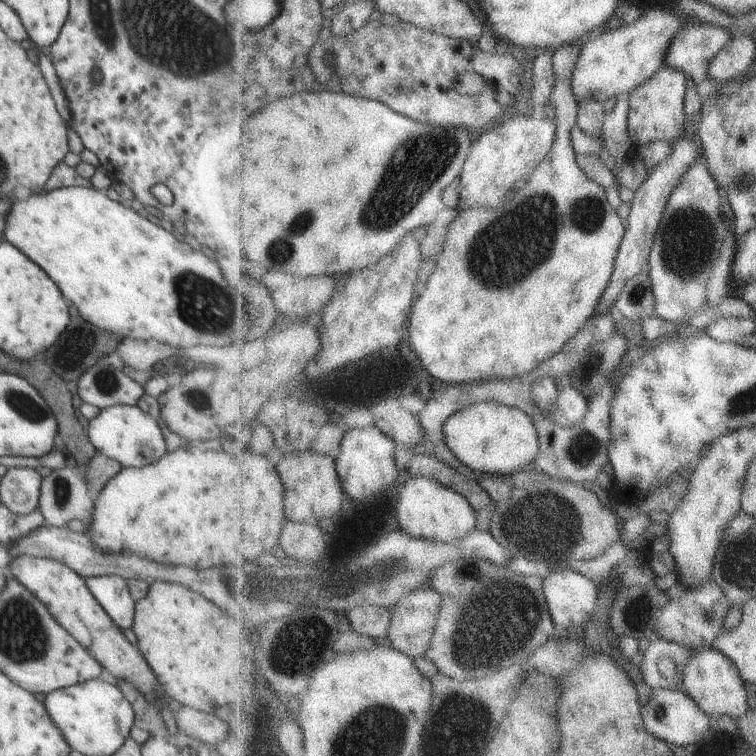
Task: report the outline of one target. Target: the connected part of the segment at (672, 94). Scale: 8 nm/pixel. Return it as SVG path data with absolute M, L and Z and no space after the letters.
M662 67L658 74L650 82L642 84L631 98L630 110L630 136L632 146L636 149L640 146L648 146L658 140L666 140L676 146L678 139L685 136L688 127L684 114L684 98L686 92L687 76L674 70L674 68Z

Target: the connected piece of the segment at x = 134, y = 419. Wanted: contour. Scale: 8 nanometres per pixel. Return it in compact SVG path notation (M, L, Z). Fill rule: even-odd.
M114 405L105 408L89 420L88 428L89 439L96 452L116 460L123 467L144 468L168 452L158 421L138 406Z

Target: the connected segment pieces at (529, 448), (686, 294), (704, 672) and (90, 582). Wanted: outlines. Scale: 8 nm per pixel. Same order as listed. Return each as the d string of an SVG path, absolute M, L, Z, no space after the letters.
M497 402L466 406L443 426L445 441L454 455L476 474L510 476L512 472L534 471L541 453L541 432L529 413Z
M699 157L680 178L656 236L650 260L650 274L657 298L656 316L679 325L685 324L707 303L708 281L720 258L727 233L720 200L719 188L705 161Z
M711 646L692 650L689 664L685 668L683 683L686 693L697 701L698 708L701 708L711 721L722 716L732 716L732 719L737 720L749 709L745 682L738 668L734 666L730 657L724 656L722 652L714 650Z
M121 576L85 578L88 590L120 630L134 626L135 602Z

